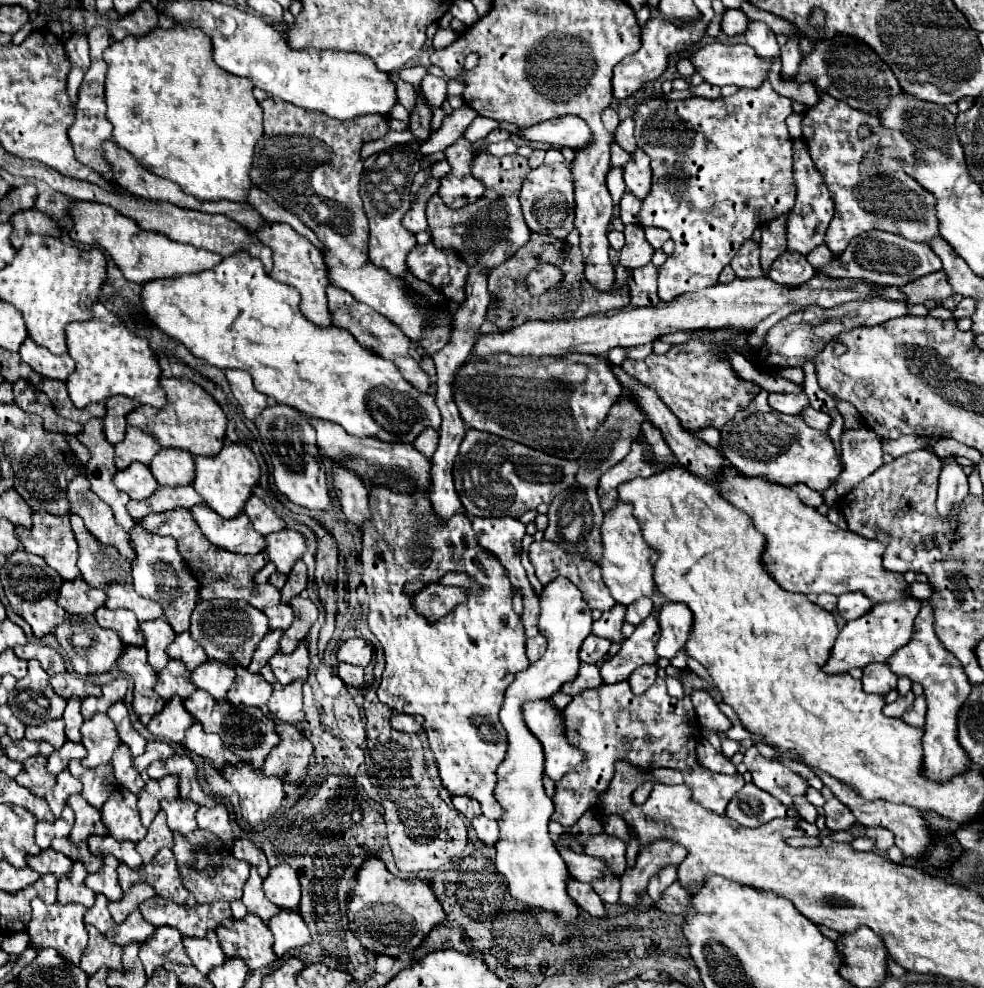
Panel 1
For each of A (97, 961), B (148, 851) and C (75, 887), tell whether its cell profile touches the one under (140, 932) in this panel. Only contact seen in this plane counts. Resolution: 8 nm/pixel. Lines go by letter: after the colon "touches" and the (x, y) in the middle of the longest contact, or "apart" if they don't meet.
A: touches (111, 941)
B: apart
C: apart

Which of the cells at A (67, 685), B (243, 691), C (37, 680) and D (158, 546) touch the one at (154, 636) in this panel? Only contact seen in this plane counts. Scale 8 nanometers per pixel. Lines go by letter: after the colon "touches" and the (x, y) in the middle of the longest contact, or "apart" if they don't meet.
A: apart
B: apart
C: apart
D: touches (170, 625)

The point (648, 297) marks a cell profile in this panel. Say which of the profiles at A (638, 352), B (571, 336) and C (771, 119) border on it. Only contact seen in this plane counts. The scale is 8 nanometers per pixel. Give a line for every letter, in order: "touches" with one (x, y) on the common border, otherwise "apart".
A: apart
B: touches (644, 306)
C: touches (657, 285)

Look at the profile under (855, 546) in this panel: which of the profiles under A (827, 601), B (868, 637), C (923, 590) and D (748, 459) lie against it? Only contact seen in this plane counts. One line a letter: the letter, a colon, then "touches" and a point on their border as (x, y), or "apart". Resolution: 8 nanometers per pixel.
A: touches (825, 592)
B: touches (892, 601)
C: touches (906, 591)
D: touches (755, 476)

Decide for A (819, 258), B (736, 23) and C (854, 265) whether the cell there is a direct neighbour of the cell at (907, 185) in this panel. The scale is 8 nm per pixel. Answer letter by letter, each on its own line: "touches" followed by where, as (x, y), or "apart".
A: touches (828, 247)
B: apart
C: touches (887, 232)

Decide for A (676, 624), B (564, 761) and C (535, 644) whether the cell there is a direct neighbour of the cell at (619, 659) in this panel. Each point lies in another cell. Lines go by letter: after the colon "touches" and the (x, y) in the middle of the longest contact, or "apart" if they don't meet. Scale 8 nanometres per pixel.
A: touches (658, 639)
B: apart
C: apart

